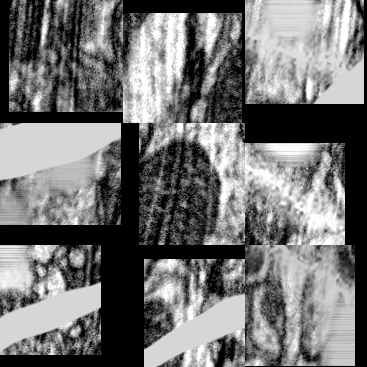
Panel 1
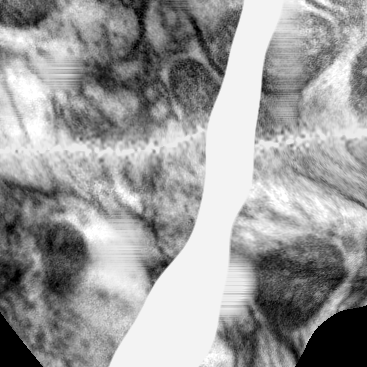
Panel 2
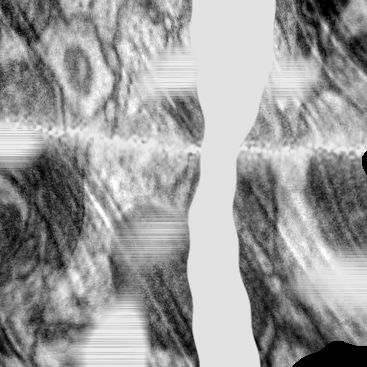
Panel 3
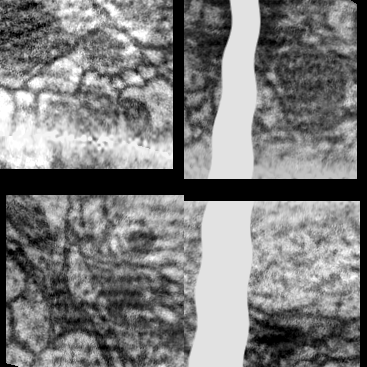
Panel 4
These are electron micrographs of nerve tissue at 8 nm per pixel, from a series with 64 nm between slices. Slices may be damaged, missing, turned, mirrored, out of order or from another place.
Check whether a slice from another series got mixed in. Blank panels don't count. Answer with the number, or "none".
4

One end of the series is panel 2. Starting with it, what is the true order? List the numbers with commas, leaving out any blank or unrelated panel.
2, 1, 3

